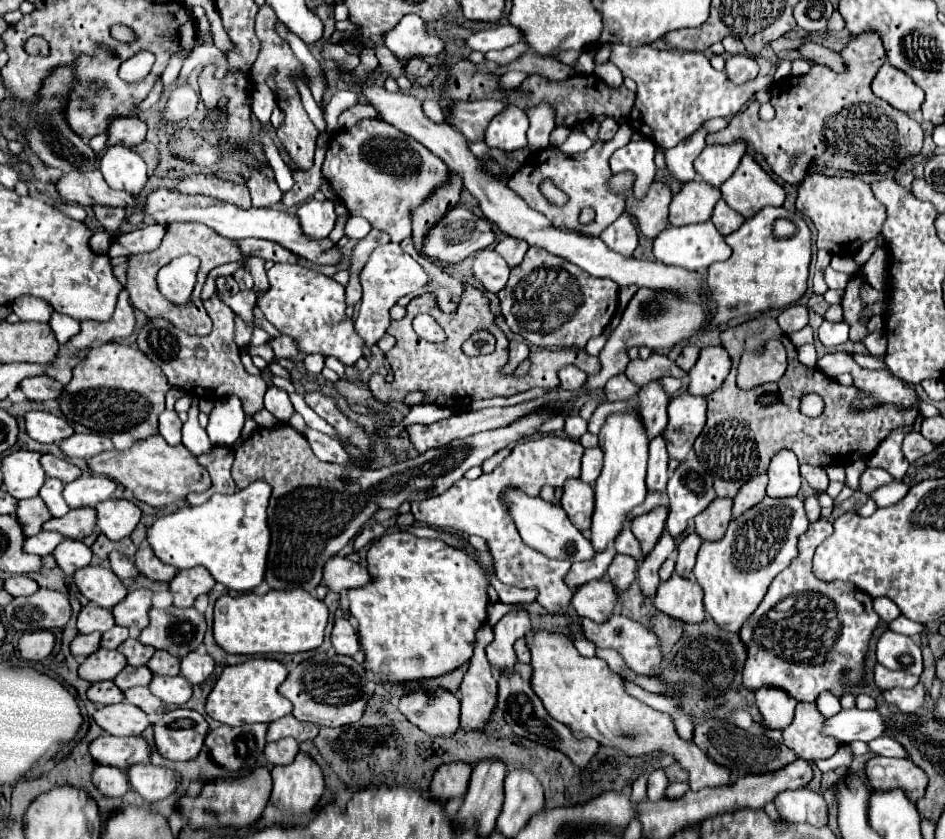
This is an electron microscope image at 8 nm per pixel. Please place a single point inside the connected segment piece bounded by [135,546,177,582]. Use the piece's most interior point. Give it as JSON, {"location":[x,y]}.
{"location":[145,560]}

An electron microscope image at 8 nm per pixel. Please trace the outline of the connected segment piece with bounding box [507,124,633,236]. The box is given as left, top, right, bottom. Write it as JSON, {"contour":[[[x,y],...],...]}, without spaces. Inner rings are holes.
{"contour":[[[621,124],[621,128],[617,130],[615,138],[605,140],[605,142],[603,142],[603,140],[597,140],[587,152],[577,154],[577,156],[565,156],[565,154],[559,152],[555,146],[549,146],[549,148],[545,148],[545,150],[539,150],[539,152],[535,152],[535,154],[531,154],[529,160],[527,160],[527,164],[523,164],[521,170],[515,172],[515,174],[507,180],[507,184],[509,184],[509,188],[511,188],[513,192],[517,192],[533,210],[543,212],[543,214],[551,220],[551,224],[555,224],[555,226],[559,226],[559,228],[575,230],[575,232],[581,230],[581,234],[587,234],[587,236],[599,236],[599,234],[601,234],[613,220],[617,220],[619,214],[625,210],[625,194],[613,192],[613,190],[609,188],[609,180],[611,180],[611,176],[613,176],[613,172],[611,172],[611,168],[609,168],[609,158],[611,158],[611,154],[613,154],[617,148],[625,146],[625,144],[631,140],[631,136],[633,136],[633,128],[631,128],[629,124]],[[545,176],[551,178],[553,184],[555,184],[557,188],[561,188],[561,190],[569,196],[569,202],[567,202],[563,208],[557,208],[557,206],[551,206],[551,204],[543,202],[543,196],[539,194],[539,182],[541,182]],[[583,208],[593,208],[593,210],[597,212],[595,222],[589,224],[589,226],[581,226],[579,220],[577,220],[577,218],[579,218],[579,212],[581,212]]]}

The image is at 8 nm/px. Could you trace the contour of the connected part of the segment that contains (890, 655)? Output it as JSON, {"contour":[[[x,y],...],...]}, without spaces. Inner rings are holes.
{"contour":[[[885,632],[877,642],[877,662],[891,670],[903,670],[915,676],[923,672],[921,646],[917,646],[909,636],[897,632]]]}

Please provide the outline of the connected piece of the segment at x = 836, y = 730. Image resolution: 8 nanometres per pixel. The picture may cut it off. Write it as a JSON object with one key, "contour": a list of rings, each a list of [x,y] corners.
{"contour":[[[841,710],[825,722],[825,734],[839,740],[841,746],[855,740],[871,742],[885,732],[885,722],[879,710]]]}

